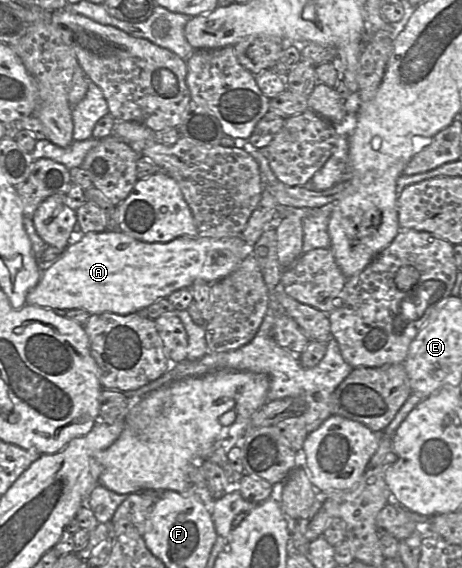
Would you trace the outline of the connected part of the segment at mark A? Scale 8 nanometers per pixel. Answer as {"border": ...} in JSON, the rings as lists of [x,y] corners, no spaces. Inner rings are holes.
{"border":[[[103,231],[99,233],[84,234],[80,241],[70,243],[63,252],[63,255],[51,265],[42,265],[42,275],[38,284],[31,289],[26,296],[26,304],[38,306],[45,309],[81,309],[85,310],[90,315],[101,313],[114,313],[119,315],[127,315],[136,313],[141,309],[149,307],[151,304],[160,299],[167,298],[171,293],[184,289],[191,288],[195,283],[205,282],[210,285],[216,281],[226,277],[232,273],[242,260],[253,253],[254,245],[248,244],[241,236],[226,237],[226,238],[210,238],[199,235],[198,237],[178,237],[166,243],[146,243],[134,239],[122,232]]]}

